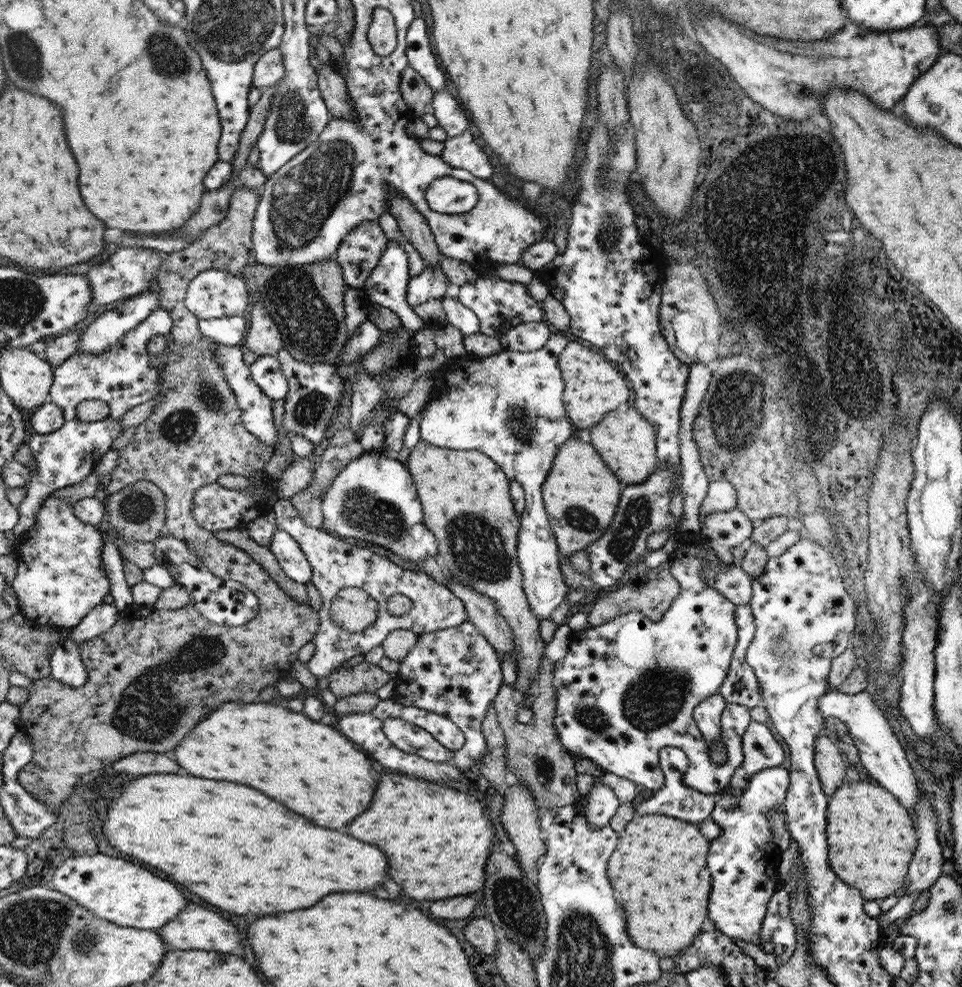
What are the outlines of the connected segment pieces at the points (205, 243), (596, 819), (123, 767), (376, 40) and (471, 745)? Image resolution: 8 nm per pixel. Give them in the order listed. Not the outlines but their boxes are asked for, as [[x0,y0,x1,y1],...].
[[154,186,261,348],[584,779,621,829],[110,752,180,774],[369,7,397,56],[384,620,506,772]]

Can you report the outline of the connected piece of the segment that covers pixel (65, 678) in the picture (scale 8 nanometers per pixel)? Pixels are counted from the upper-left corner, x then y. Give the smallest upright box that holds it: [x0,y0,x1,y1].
[49,638,88,688]

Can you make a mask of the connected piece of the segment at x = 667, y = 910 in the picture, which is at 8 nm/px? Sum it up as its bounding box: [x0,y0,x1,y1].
[610,814,712,959]

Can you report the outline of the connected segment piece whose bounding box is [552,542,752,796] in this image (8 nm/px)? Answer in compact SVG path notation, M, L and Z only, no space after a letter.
M679 542L679 546L677 546L677 549L671 554L670 562L672 576L681 584L681 589L679 595L671 604L671 607L663 614L660 622L654 622L640 612L626 612L600 626L588 626L584 630L572 631L571 643L569 644L566 656L564 656L562 660L554 663L552 670L552 684L554 684L554 690L556 690L556 713L554 713L553 723L557 732L557 738L566 751L580 753L582 757L589 758L593 763L598 763L603 769L612 771L622 778L632 780L632 782L652 792L662 788L665 784L664 770L662 770L660 765L662 748L674 747L681 749L689 760L686 782L690 783L701 793L717 796L729 786L732 782L733 775L737 772L737 768L742 766L745 760L745 754L742 752L742 736L744 736L745 731L749 728L750 722L752 722L752 714L750 714L749 709L744 706L727 704L726 709L724 709L721 715L722 729L720 739L718 739L718 742L726 748L726 763L714 764L714 753L710 751L710 742L706 741L701 729L698 728L698 724L693 719L693 712L704 700L709 699L710 696L717 695L718 692L721 691L722 684L725 683L726 678L728 678L729 667L732 666L733 652L736 650L737 640L740 638L740 630L737 628L736 623L737 606L734 606L721 592L718 592L715 588L710 588L703 581L701 572L704 567L708 565L725 567L728 565L725 564L725 562L721 562L709 546L707 546L707 548L701 548L701 543L690 544L690 542Z

